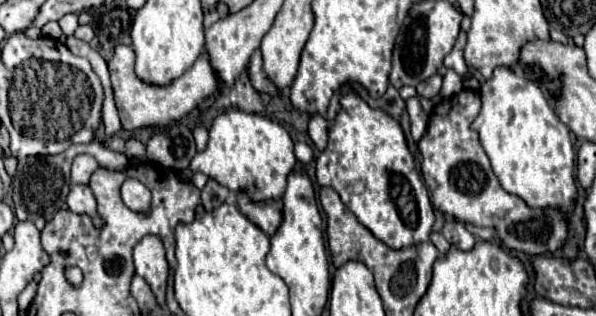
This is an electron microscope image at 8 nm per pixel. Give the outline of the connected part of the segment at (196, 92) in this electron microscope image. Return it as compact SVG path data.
M123 44L115 48L113 58L109 60L109 72L111 72L115 106L121 118L121 126L129 132L143 130L143 128L165 128L171 122L181 120L185 114L189 114L193 108L197 108L207 96L211 96L217 90L217 78L205 54L201 54L197 62L181 78L173 80L173 84L163 86L163 88L149 86L137 80L133 72L133 50Z

